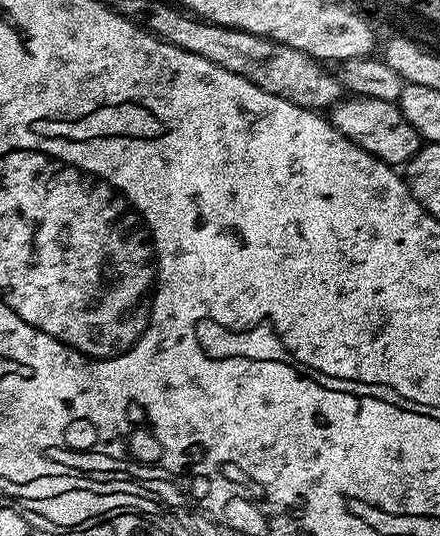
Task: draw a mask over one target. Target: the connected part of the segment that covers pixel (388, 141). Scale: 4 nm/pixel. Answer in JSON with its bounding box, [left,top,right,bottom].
[331,96,423,168]

